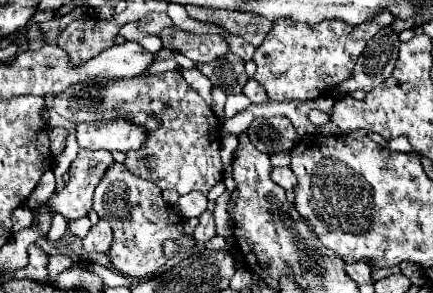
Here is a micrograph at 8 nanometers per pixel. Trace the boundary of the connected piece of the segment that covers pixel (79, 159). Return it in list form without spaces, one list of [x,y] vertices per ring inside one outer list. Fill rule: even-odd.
[[[84,150],[70,164],[70,182],[56,196],[46,202],[48,210],[60,212],[66,220],[76,220],[86,216],[92,206],[92,192],[112,164],[112,154],[106,150]]]

